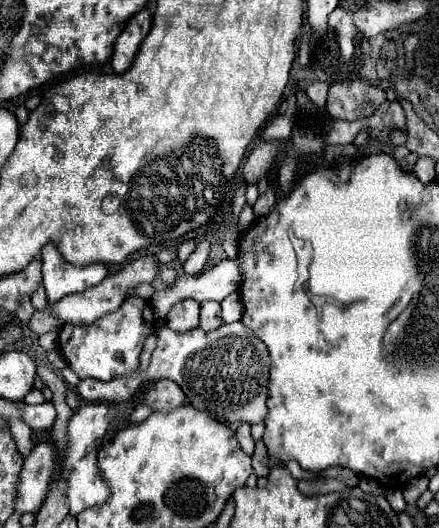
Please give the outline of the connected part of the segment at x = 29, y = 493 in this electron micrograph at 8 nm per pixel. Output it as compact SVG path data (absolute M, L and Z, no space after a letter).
M38 443L32 453L24 459L24 467L20 473L20 485L18 485L18 499L16 499L16 511L38 511L38 507L44 503L48 493L48 483L52 481L56 467L56 455L52 443Z

